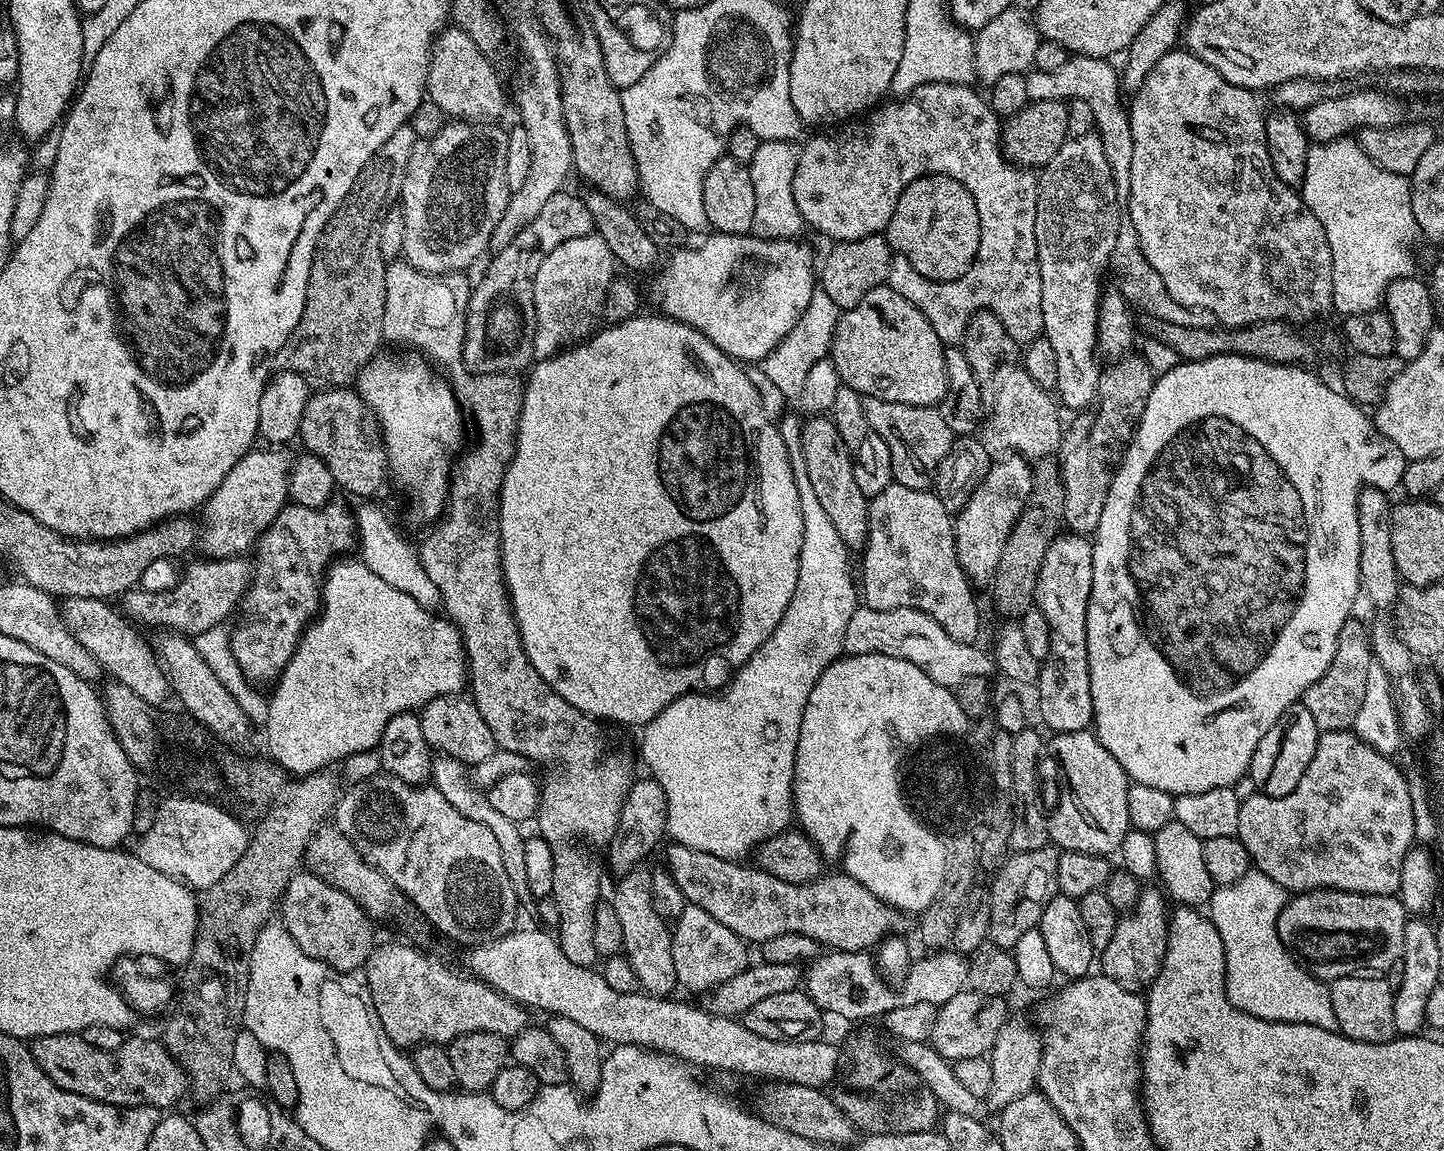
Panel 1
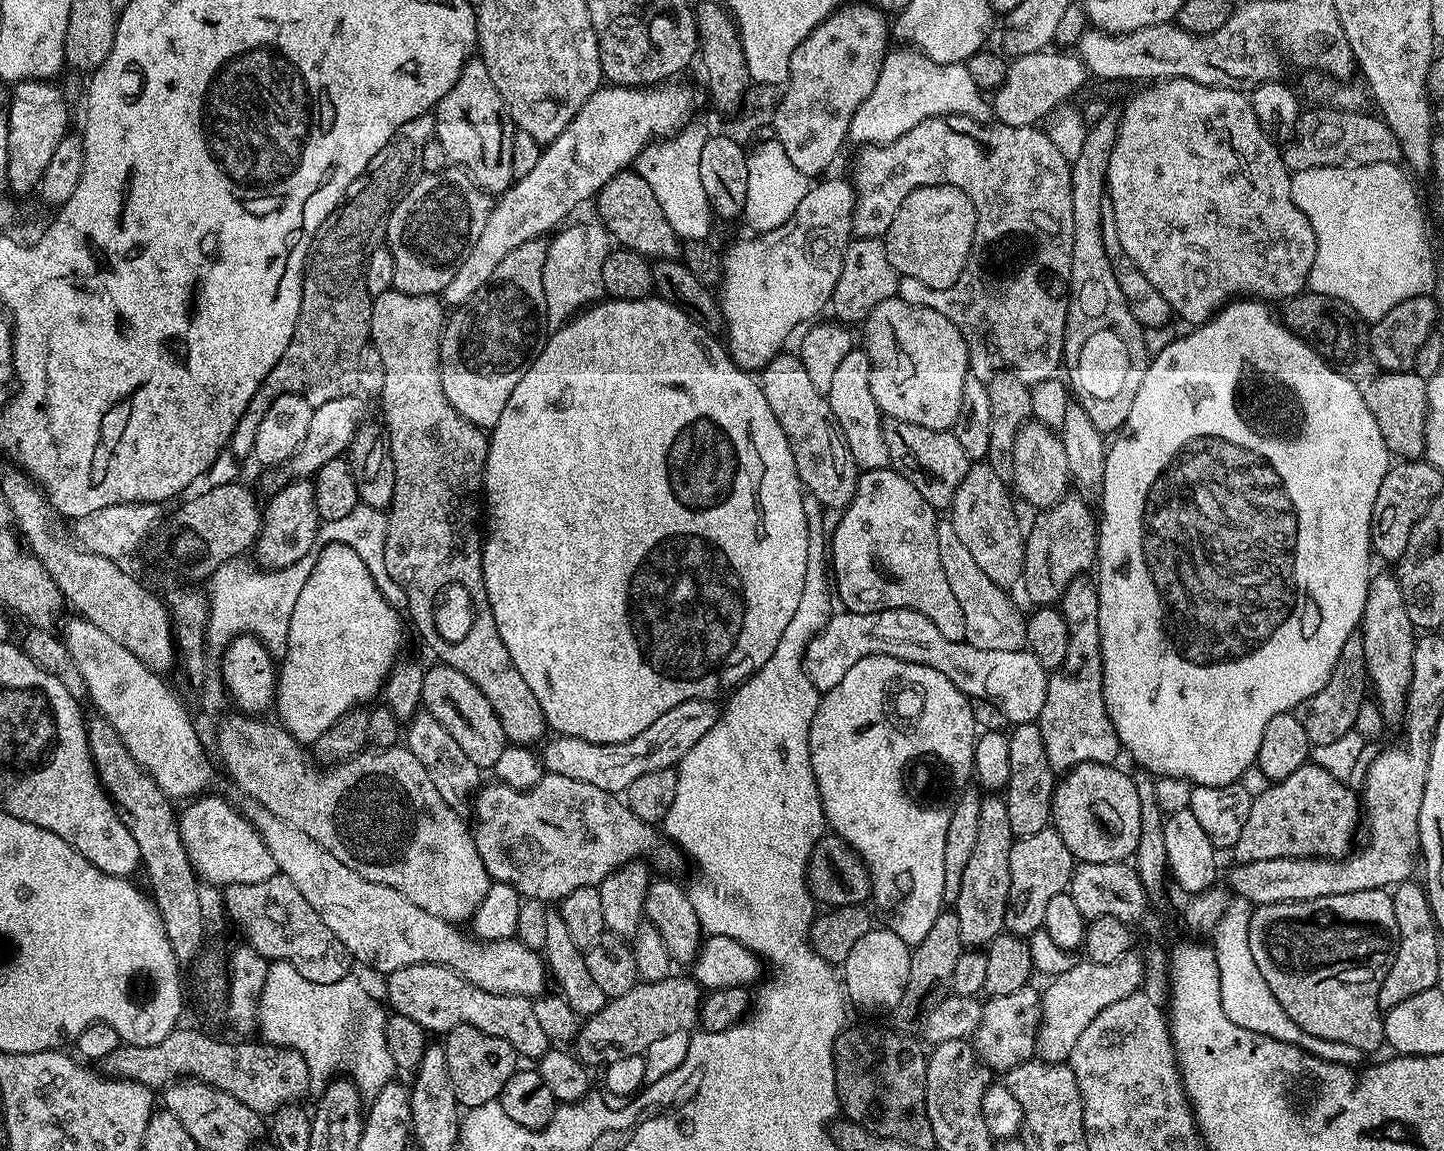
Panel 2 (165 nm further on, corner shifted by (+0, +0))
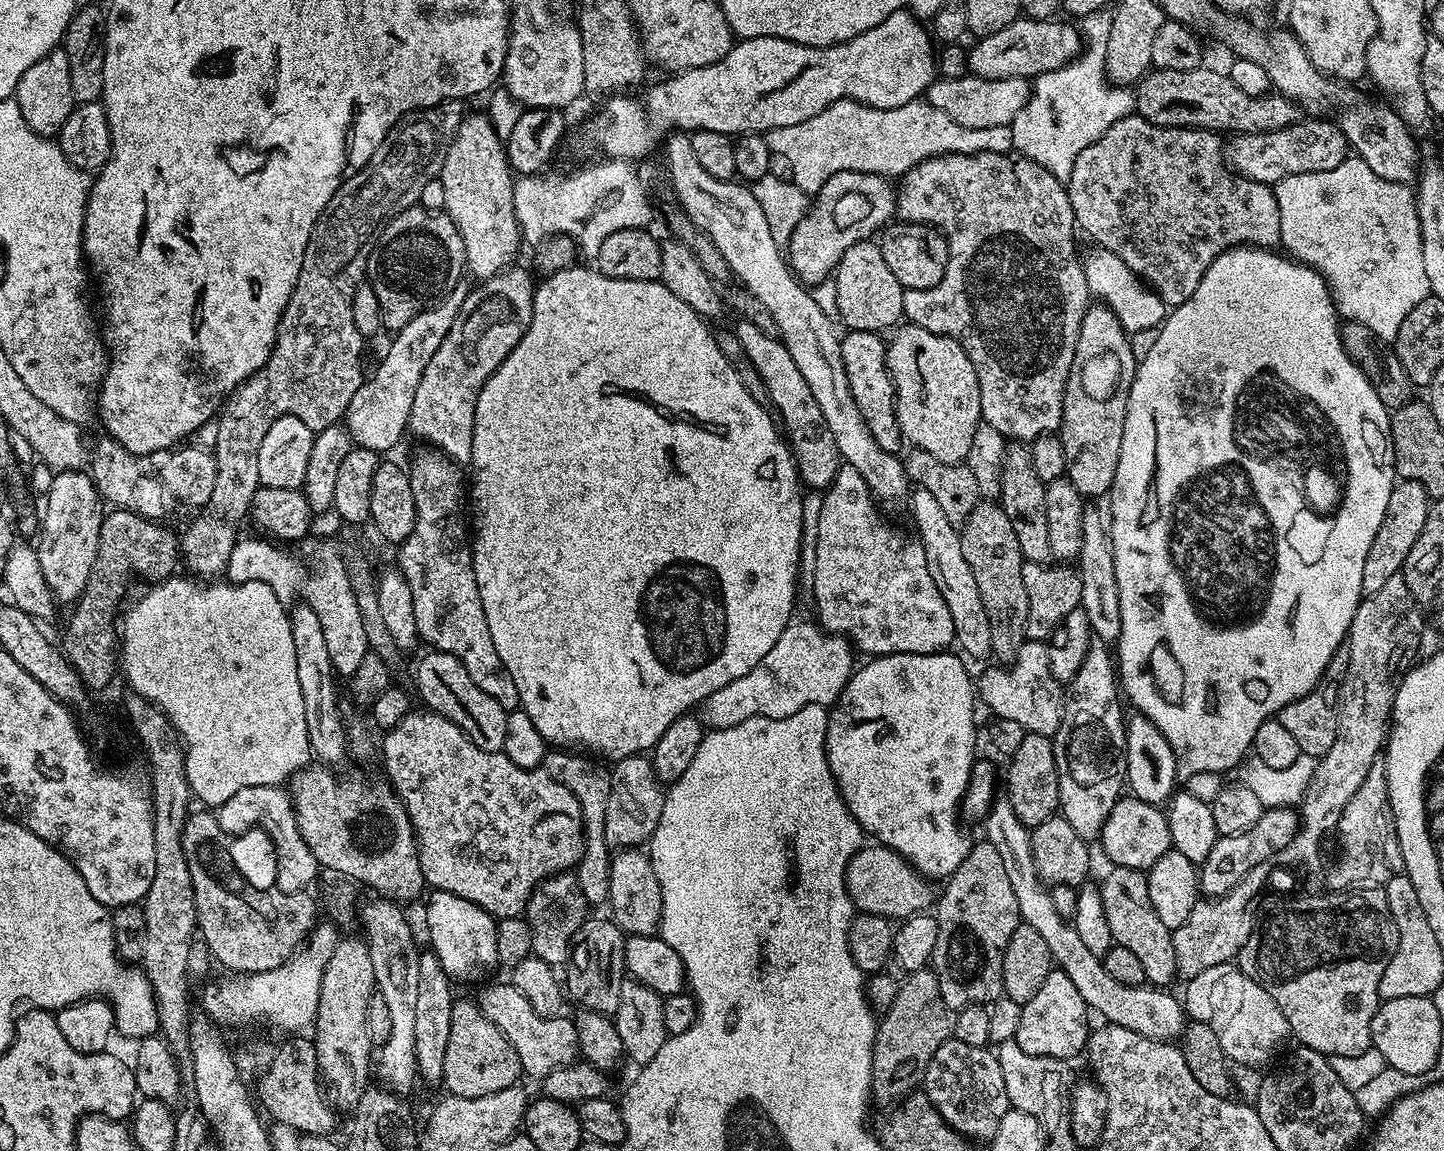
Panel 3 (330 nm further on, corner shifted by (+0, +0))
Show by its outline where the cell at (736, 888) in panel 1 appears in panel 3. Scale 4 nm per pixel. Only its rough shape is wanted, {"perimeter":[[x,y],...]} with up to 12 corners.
{"perimeter":[[436,710],[384,736],[429,889],[520,916],[578,798]]}

